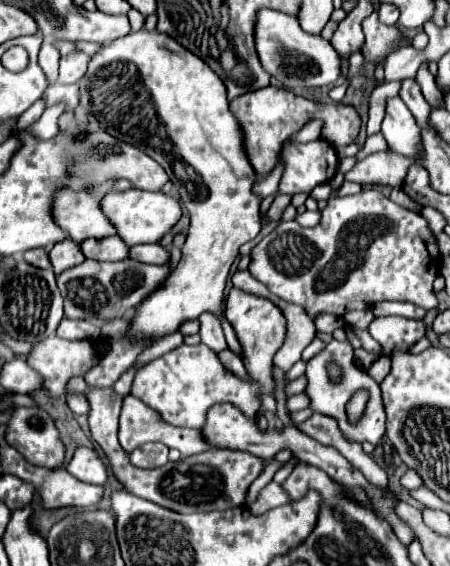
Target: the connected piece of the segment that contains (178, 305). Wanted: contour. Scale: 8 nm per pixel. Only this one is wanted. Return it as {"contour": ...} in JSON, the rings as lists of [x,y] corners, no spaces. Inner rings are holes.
{"contour":[[[149,30],[127,34],[103,46],[89,62],[89,86],[97,86],[95,82],[101,80],[99,70],[133,70],[133,78],[141,80],[155,108],[157,122],[153,128],[141,126],[127,132],[129,140],[165,168],[191,214],[191,226],[179,264],[163,286],[137,306],[127,326],[125,340],[131,344],[145,340],[157,342],[177,332],[183,322],[197,320],[203,312],[211,312],[221,320],[227,346],[241,356],[235,332],[223,316],[225,284],[239,248],[259,234],[261,198],[251,190],[253,182],[257,182],[257,174],[245,156],[243,134],[237,118],[229,110],[225,84],[201,58],[191,54],[169,34]],[[161,126],[165,130],[163,136],[157,132]]]}

